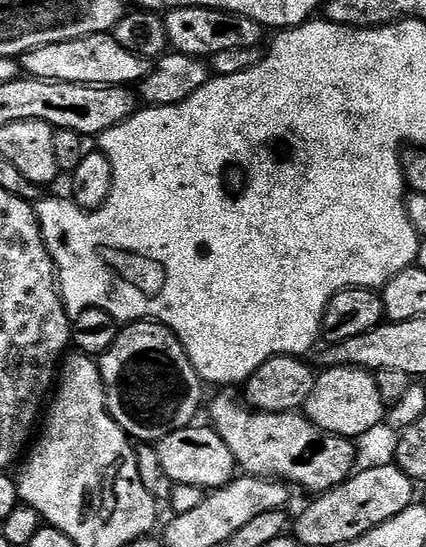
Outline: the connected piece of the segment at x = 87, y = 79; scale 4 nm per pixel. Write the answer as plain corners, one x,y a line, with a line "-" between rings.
95,33
86,35
82,39
70,39
62,43
50,43
37,49
31,49
29,53
20,54
20,68
27,76
35,77
37,81
61,81
62,83
78,83
79,85
126,85
135,86
143,81
144,76
153,69
154,65
149,58
134,55
134,51
126,51
118,39
114,39
111,33

